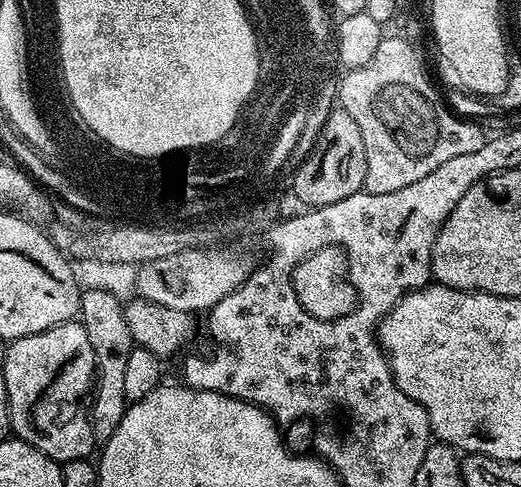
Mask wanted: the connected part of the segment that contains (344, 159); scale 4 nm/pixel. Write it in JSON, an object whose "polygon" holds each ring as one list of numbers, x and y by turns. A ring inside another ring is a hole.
{"polygon":[[332,111,320,133,322,139,316,156,291,177,293,194,309,209,350,198,350,194,363,189,366,178,366,146,362,146,362,130,358,130,358,122,354,122,350,114]]}

